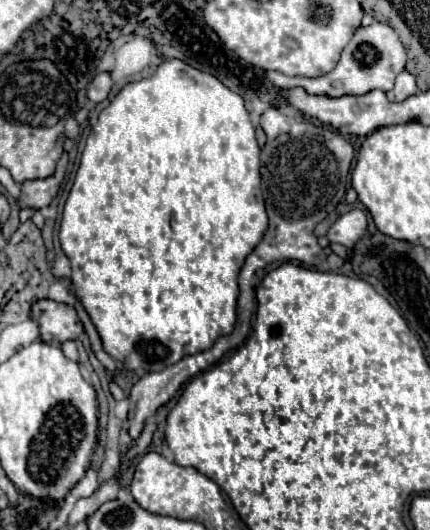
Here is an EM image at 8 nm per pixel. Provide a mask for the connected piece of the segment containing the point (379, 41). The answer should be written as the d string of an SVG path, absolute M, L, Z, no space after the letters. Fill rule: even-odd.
M373 22L371 26L361 26L353 38L349 40L349 44L343 48L341 52L341 60L339 64L329 72L329 74L323 74L319 78L291 78L291 76L285 76L281 72L267 72L267 78L281 90L285 88L305 88L307 94L323 94L323 96L329 96L329 98L341 98L341 96L361 96L361 94L367 94L375 88L383 90L383 92L389 92L391 86L395 84L395 78L397 74L405 68L405 62L407 62L407 54L405 54L405 48L399 40L399 36L391 30L391 26L387 24L381 24L381 22ZM361 42L365 42L365 56L367 60L373 60L373 62L367 62L365 66L361 66L355 58L353 58L353 52L359 50ZM371 54L371 56L369 56Z

